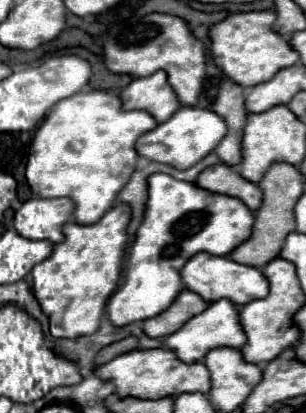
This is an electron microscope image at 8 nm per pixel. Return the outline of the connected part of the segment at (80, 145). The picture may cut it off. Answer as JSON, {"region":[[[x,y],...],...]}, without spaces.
{"region":[[[84,90],[60,100],[34,134],[26,164],[26,180],[30,184],[30,190],[40,198],[72,198],[72,202],[76,204],[74,220],[80,224],[94,224],[112,208],[118,192],[124,188],[124,184],[128,184],[132,172],[136,170],[136,140],[144,132],[156,128],[156,124],[158,122],[152,120],[148,112],[124,110],[120,96],[106,90]]]}

